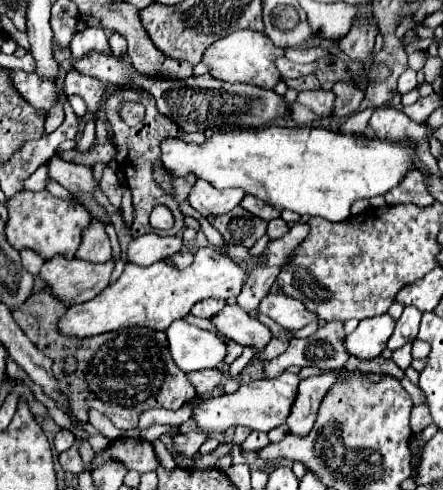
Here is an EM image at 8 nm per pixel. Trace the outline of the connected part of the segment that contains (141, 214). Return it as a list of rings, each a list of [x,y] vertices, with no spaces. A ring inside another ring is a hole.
[[[118,88],[114,94],[110,94],[106,98],[106,104],[104,104],[104,110],[106,110],[106,118],[108,118],[108,124],[114,132],[114,146],[116,146],[116,164],[118,164],[118,170],[124,174],[126,178],[126,186],[130,188],[132,192],[132,204],[134,204],[134,222],[132,222],[132,234],[134,236],[142,236],[146,232],[158,232],[158,234],[164,234],[164,230],[154,230],[148,222],[148,216],[152,212],[152,208],[156,204],[166,204],[176,222],[168,232],[168,236],[174,236],[178,234],[182,228],[184,228],[184,218],[182,218],[182,212],[180,212],[180,202],[188,198],[188,188],[192,188],[192,184],[196,182],[196,176],[172,176],[172,172],[168,172],[164,168],[164,172],[170,176],[170,182],[172,182],[172,194],[164,192],[160,188],[160,184],[154,180],[154,162],[160,160],[160,140],[170,140],[170,138],[176,138],[176,140],[184,140],[184,142],[192,142],[192,144],[202,144],[206,140],[203,132],[184,134],[176,124],[172,124],[172,120],[168,120],[164,114],[160,114],[156,110],[156,100],[152,100],[152,96],[148,96],[148,92],[140,92],[138,88]],[[124,100],[132,100],[132,102],[142,102],[146,106],[146,116],[142,120],[142,124],[130,128],[128,124],[114,124],[114,112],[120,108],[120,102]]]

